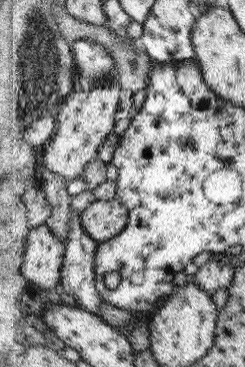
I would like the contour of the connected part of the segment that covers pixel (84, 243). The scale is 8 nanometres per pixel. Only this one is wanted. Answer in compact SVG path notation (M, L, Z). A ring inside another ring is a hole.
M72 211L70 220L71 236L66 247L66 260L63 267L63 283L65 291L71 294L80 307L100 316L100 309L104 305L105 299L97 284L96 257L100 248L100 243L86 232L84 222L82 222L82 212Z

